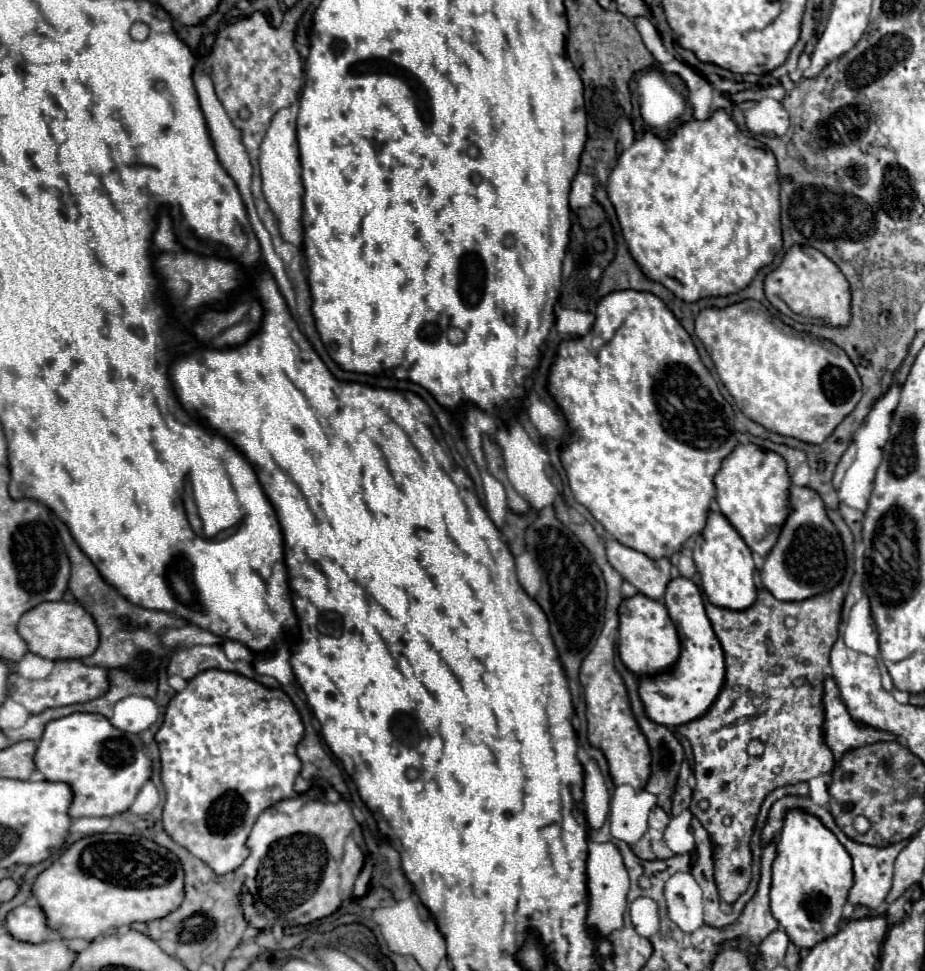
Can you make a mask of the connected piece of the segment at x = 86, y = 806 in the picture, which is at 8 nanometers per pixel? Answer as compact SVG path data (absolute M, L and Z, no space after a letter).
M86 712L48 722L44 736L38 742L34 762L36 770L40 770L46 780L62 780L70 784L74 800L68 814L72 818L116 816L126 812L138 790L152 776L152 762L146 756L138 734L116 730L106 716Z

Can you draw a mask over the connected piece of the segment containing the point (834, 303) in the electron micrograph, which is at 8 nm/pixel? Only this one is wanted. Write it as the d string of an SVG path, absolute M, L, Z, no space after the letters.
M792 246L780 266L764 278L764 294L768 302L796 322L818 318L830 326L842 326L850 320L850 286L838 266L812 246Z

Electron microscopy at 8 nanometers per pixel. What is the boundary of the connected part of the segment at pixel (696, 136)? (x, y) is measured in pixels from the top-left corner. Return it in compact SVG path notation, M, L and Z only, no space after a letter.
M714 110L706 120L690 120L674 134L658 138L646 132L626 148L608 176L608 198L616 208L630 254L650 280L658 280L680 300L726 296L746 288L756 272L770 264L782 248L778 168L772 150L744 134L726 110Z

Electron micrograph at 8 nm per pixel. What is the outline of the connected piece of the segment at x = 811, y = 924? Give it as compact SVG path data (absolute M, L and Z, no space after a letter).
M800 808L786 812L780 834L772 862L770 910L798 948L812 948L840 928L842 906L854 882L852 858L820 818Z

